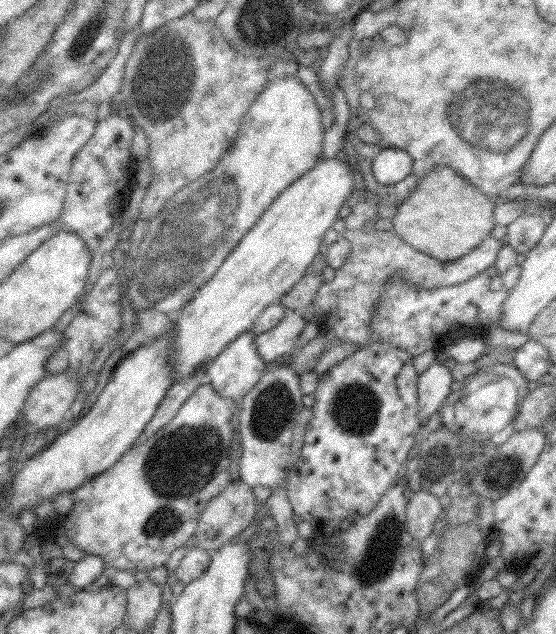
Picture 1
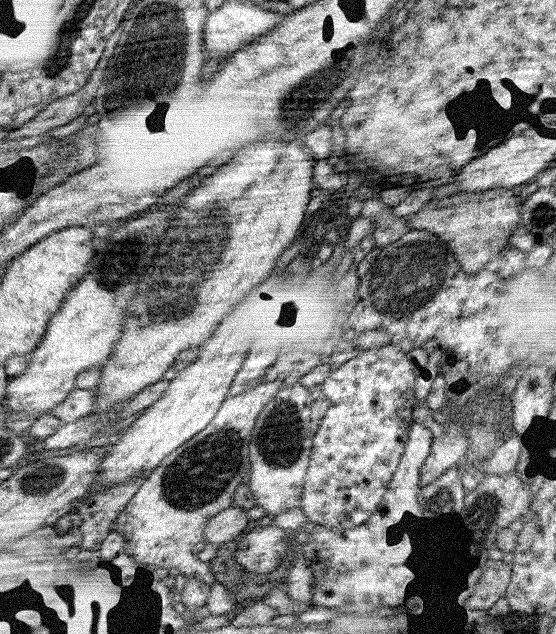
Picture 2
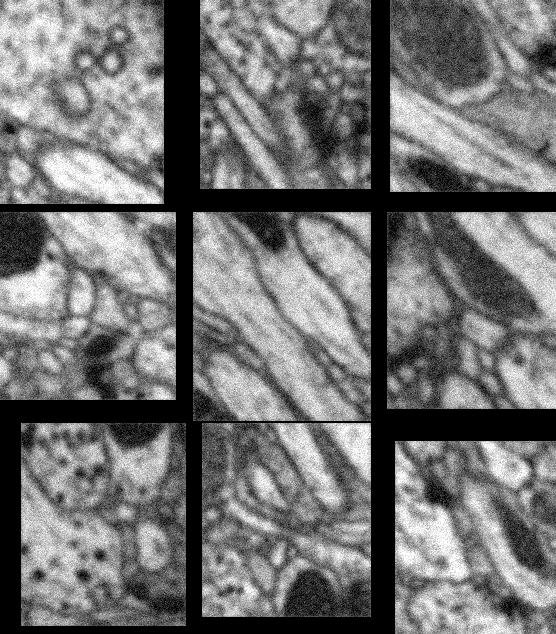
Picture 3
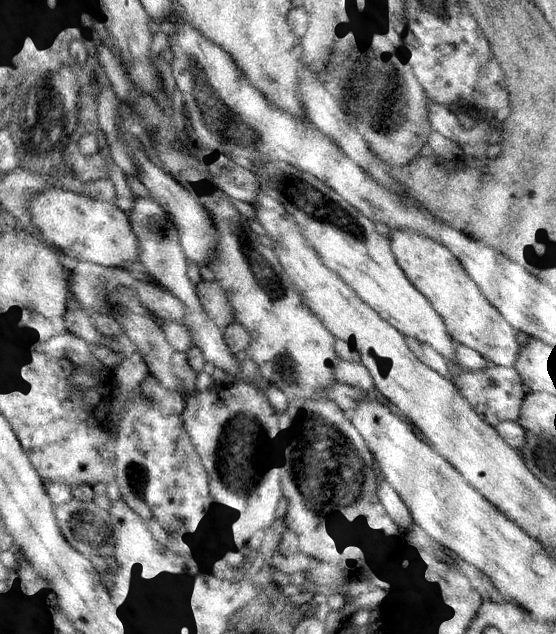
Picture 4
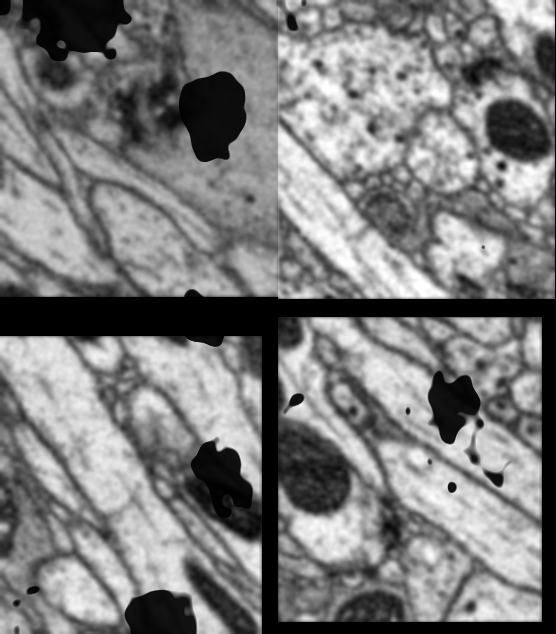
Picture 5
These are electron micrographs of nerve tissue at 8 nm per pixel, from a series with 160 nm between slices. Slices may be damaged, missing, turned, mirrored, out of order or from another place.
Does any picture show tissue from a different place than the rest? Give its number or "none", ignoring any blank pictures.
none

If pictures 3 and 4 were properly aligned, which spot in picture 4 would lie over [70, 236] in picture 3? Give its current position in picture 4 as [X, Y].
[398, 474]

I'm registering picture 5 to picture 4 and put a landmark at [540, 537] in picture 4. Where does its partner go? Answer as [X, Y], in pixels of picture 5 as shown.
[517, 498]

